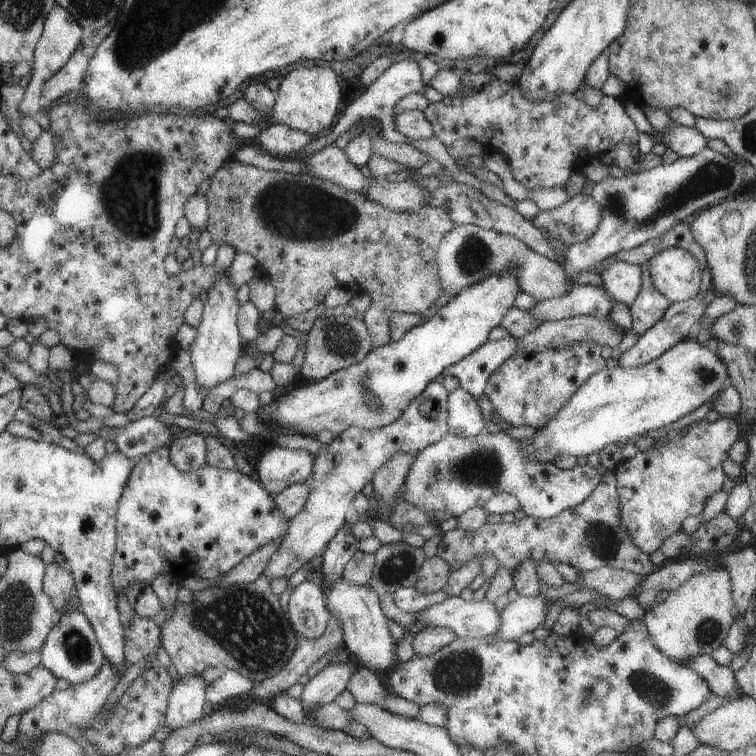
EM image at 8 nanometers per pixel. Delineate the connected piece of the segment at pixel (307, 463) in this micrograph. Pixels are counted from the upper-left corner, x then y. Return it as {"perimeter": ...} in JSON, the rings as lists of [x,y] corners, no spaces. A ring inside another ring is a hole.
{"perimeter":[[[274,444],[252,462],[260,482],[276,496],[294,484],[307,481],[315,469],[315,458],[308,450],[290,450]]]}

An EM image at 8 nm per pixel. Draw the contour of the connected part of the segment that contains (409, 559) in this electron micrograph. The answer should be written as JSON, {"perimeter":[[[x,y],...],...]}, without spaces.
{"perimeter":[[[401,541],[382,544],[375,553],[372,577],[366,586],[376,594],[392,594],[401,587],[414,587],[427,560],[423,548],[412,548]]]}

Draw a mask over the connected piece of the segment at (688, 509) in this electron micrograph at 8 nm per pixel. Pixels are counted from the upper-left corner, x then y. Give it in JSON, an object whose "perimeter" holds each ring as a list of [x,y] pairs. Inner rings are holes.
{"perimeter":[[[709,415],[700,422],[690,424],[684,436],[674,440],[660,440],[646,452],[640,452],[629,460],[623,460],[614,470],[618,478],[620,501],[624,525],[635,540],[635,544],[648,552],[656,552],[662,542],[682,529],[683,522],[690,516],[698,516],[704,511],[706,500],[722,489],[726,474],[722,464],[729,459],[728,452],[740,436],[740,426],[736,420],[726,416]]]}

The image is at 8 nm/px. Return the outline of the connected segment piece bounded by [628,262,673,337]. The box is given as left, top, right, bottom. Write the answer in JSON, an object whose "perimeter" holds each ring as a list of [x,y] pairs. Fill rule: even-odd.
{"perimeter":[[[647,262],[641,266],[641,269],[642,285],[640,292],[629,307],[632,315],[632,328],[628,332],[636,334],[638,337],[655,327],[673,304],[656,289]]]}

